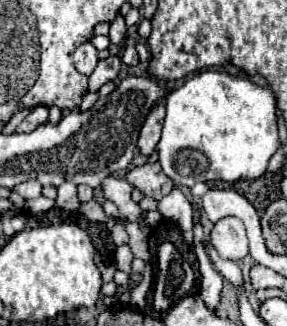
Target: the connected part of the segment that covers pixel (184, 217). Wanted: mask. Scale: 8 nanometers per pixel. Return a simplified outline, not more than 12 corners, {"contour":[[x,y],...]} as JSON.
{"contour":[[177,186],[161,198],[161,216],[177,222],[193,246],[193,208]]}

